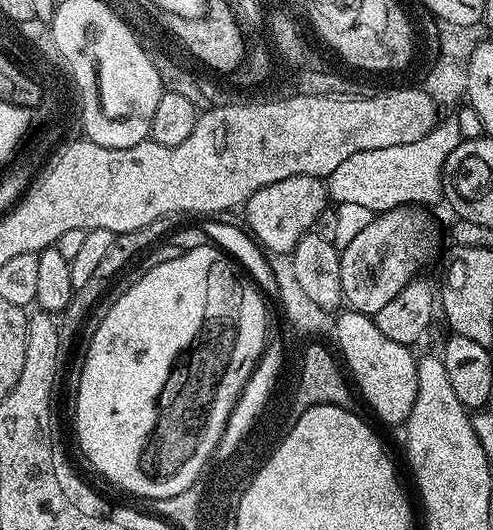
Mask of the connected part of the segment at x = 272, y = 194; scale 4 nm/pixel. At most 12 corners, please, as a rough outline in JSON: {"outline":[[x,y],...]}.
{"outline":[[289,176],[245,203],[264,251],[290,255],[329,195],[324,179]]}

